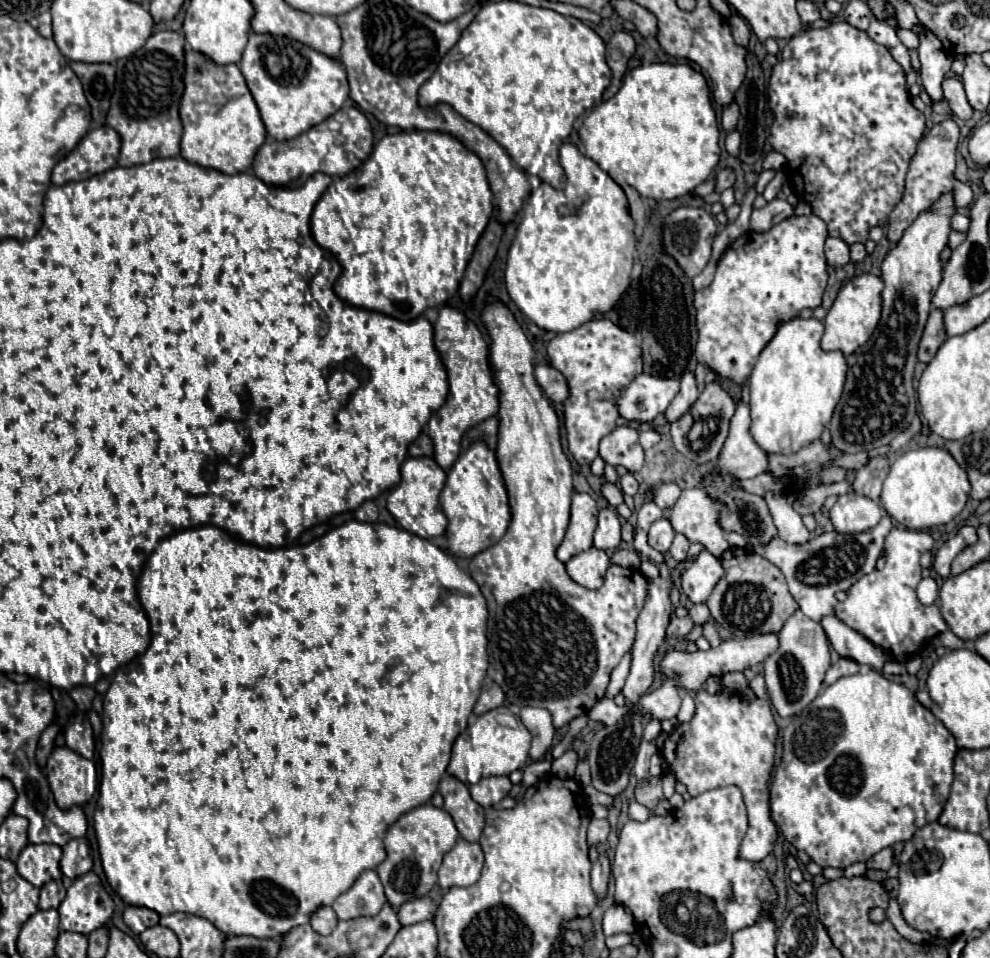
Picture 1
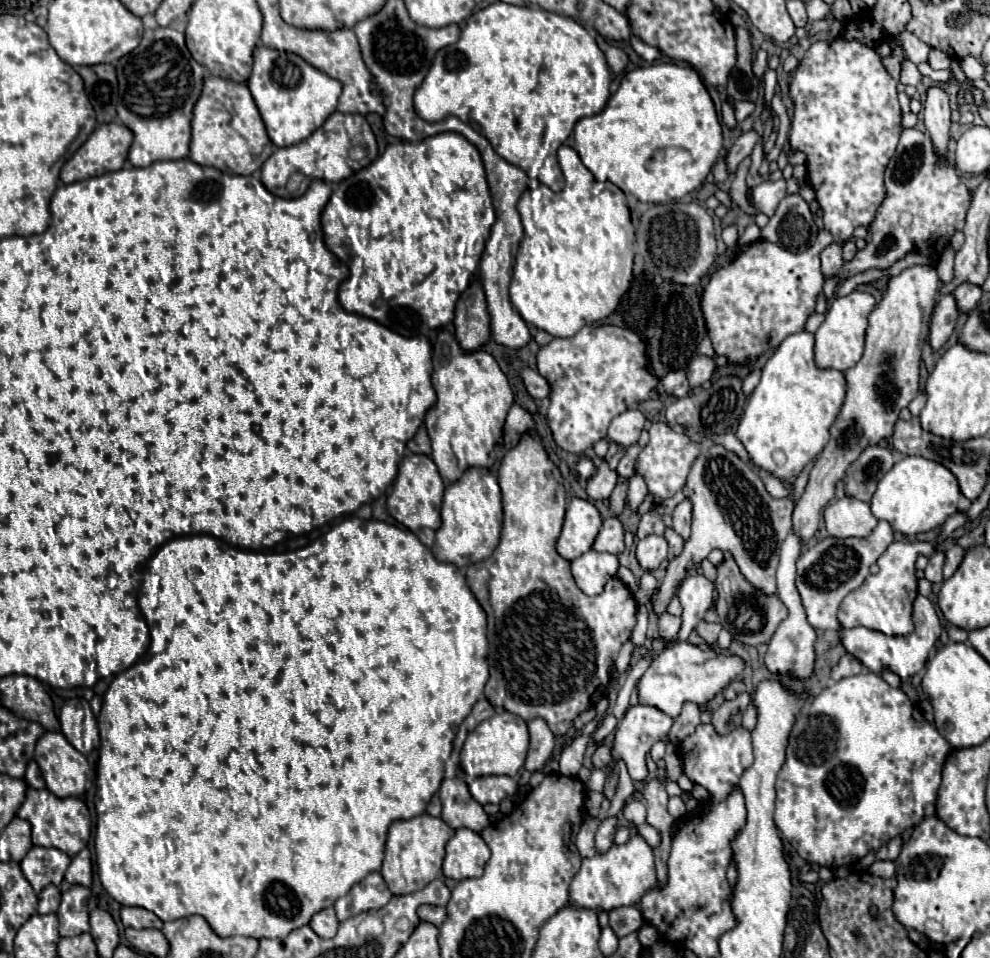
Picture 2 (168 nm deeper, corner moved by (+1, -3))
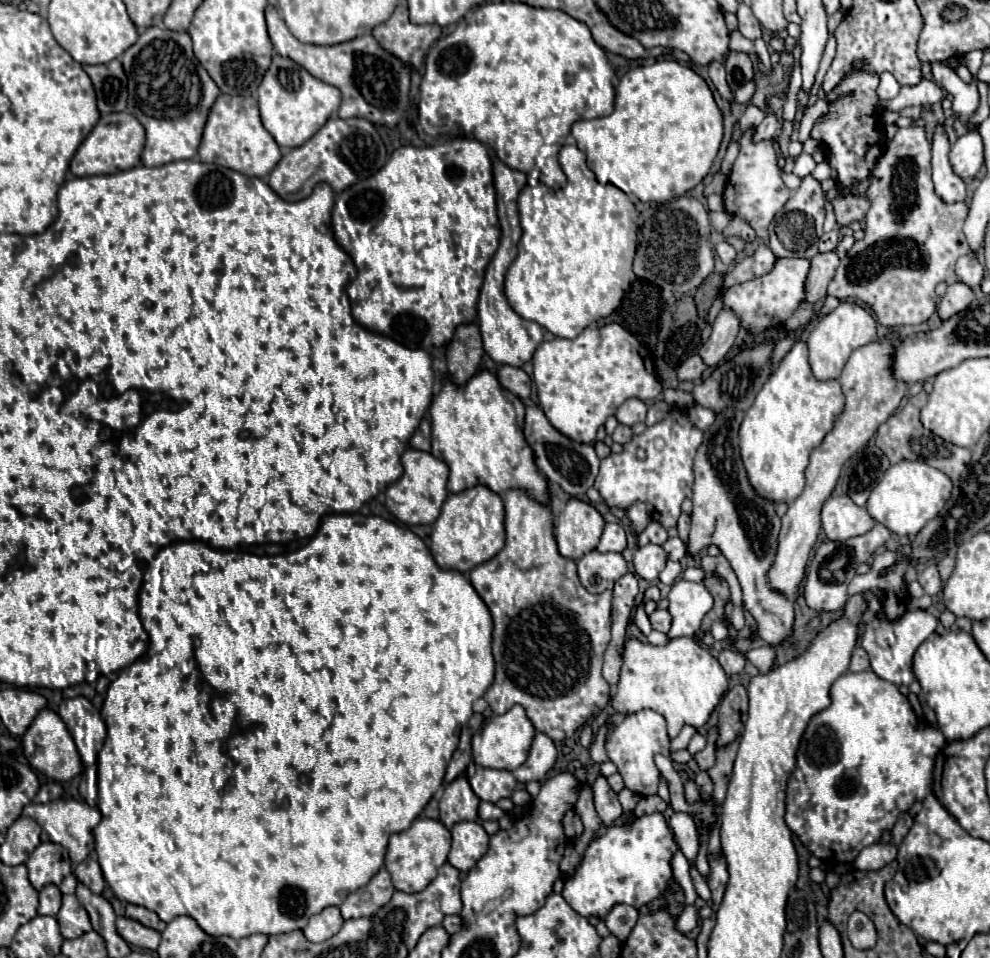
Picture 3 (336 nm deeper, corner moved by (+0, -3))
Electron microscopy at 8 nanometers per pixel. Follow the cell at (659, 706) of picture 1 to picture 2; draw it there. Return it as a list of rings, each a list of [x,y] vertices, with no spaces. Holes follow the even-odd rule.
[[[633,705],[627,709],[621,725],[617,725],[615,729],[615,737],[613,737],[613,747],[615,753],[621,755],[621,759],[625,761],[629,775],[633,781],[645,781],[647,779],[647,765],[645,765],[645,753],[651,749],[651,745],[659,739],[667,739],[665,735],[669,733],[673,725],[673,719],[667,713],[661,713],[661,709],[651,707],[651,705]]]

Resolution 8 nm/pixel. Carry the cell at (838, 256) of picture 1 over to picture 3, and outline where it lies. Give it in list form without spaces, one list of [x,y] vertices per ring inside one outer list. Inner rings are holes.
[[[834,251],[830,253],[818,253],[810,259],[810,273],[806,275],[806,301],[808,303],[820,303],[826,297],[826,287],[834,277],[836,267],[840,265],[840,259]]]

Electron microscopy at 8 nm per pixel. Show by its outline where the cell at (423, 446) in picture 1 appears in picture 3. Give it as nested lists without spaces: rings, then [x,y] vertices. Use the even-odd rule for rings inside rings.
[[[424,419],[416,433],[410,439],[410,447],[420,449],[420,451],[430,451],[430,421]]]

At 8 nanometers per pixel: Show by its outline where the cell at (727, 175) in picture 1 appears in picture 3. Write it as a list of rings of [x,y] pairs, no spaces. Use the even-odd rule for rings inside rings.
[[[768,113],[766,119],[758,125],[754,139],[762,141],[762,139],[772,139],[782,131],[782,119],[776,113]]]

